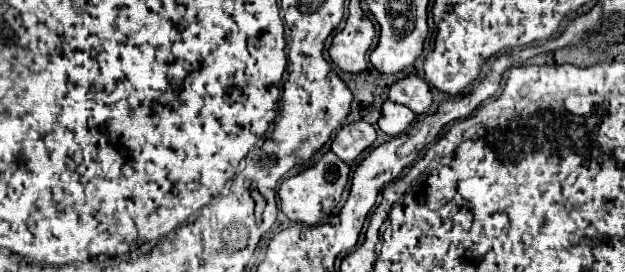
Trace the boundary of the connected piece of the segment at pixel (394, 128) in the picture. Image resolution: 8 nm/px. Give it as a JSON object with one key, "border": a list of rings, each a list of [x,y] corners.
{"border":[[[387,100],[383,104],[381,110],[381,118],[379,118],[379,128],[387,134],[387,136],[399,136],[401,132],[405,132],[415,120],[415,114],[399,104],[393,104],[391,100]]]}

